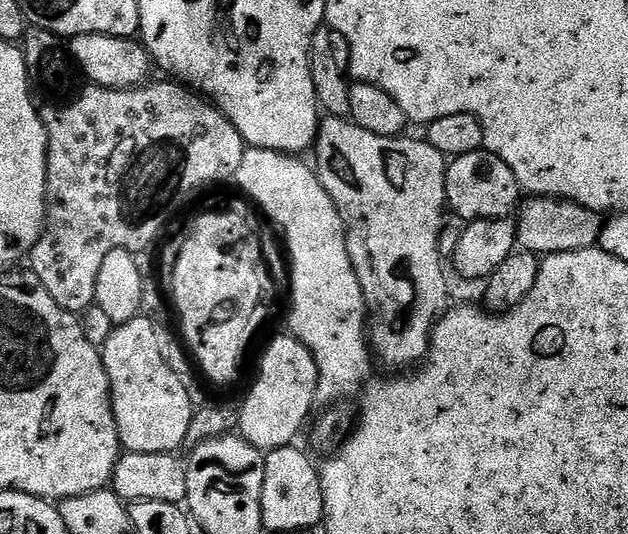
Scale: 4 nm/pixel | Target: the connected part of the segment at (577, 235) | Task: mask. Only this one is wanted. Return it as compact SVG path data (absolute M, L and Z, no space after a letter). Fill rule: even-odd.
M535 196L521 201L515 215L516 240L521 251L537 256L591 250L599 243L601 219L571 202ZM520 210L520 215L519 214Z

